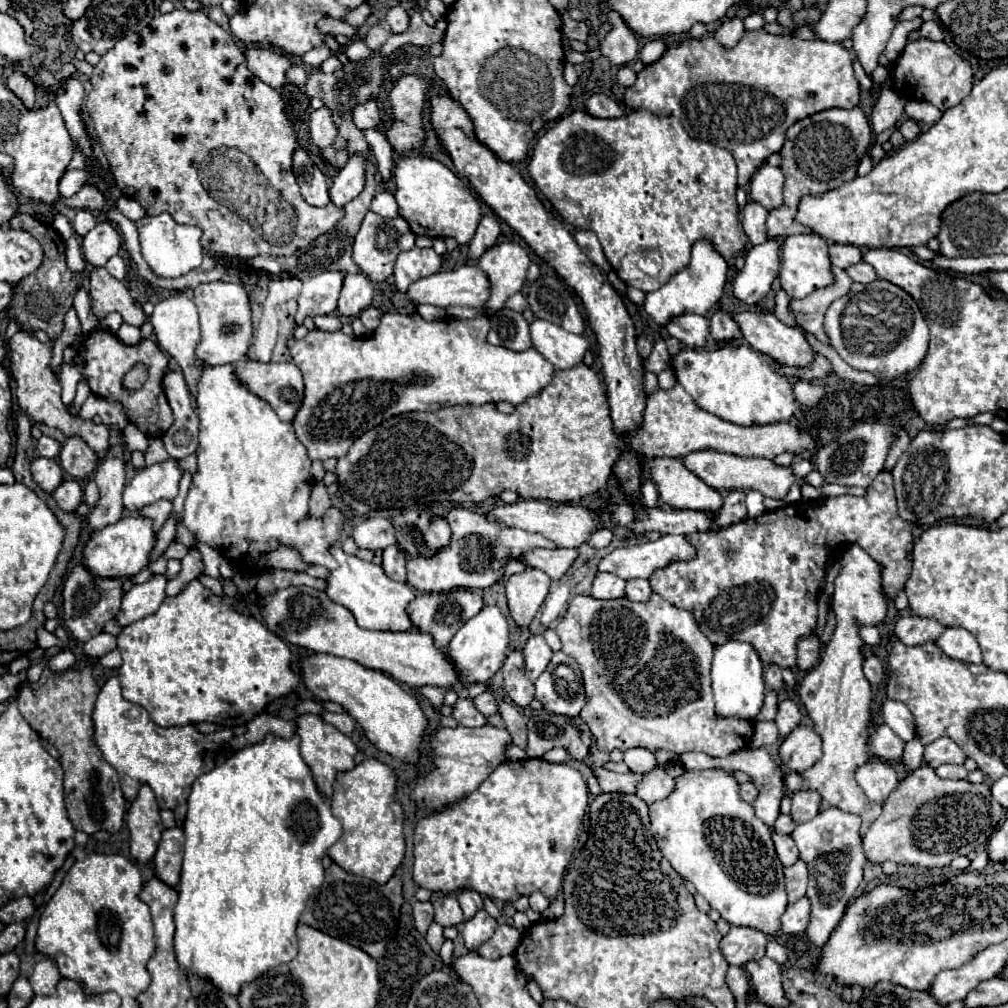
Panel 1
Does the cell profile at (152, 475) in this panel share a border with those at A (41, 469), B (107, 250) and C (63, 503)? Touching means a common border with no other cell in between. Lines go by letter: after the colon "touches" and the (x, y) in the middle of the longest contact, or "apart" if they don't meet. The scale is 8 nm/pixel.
A: apart
B: apart
C: apart

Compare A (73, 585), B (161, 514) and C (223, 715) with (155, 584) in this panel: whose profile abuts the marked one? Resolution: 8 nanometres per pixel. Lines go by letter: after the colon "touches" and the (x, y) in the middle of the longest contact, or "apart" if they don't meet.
A: touches (120, 605)
B: apart
C: touches (146, 615)

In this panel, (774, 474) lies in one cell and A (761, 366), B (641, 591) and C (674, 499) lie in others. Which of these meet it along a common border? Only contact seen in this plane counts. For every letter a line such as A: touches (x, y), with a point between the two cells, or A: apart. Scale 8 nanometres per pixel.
A: apart
B: apart
C: touches (699, 477)

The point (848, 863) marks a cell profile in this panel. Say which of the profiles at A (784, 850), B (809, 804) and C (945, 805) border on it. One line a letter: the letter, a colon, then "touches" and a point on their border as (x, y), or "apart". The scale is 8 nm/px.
A: touches (795, 845)
B: touches (809, 820)
C: touches (862, 848)

